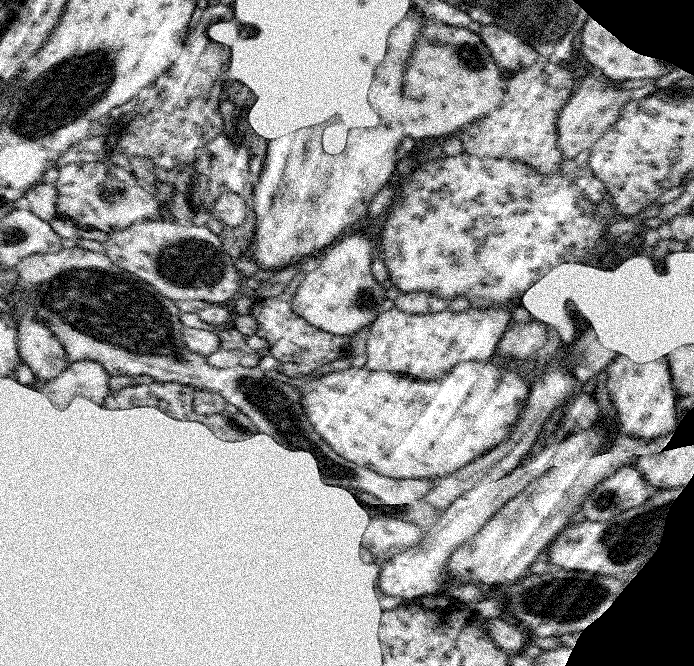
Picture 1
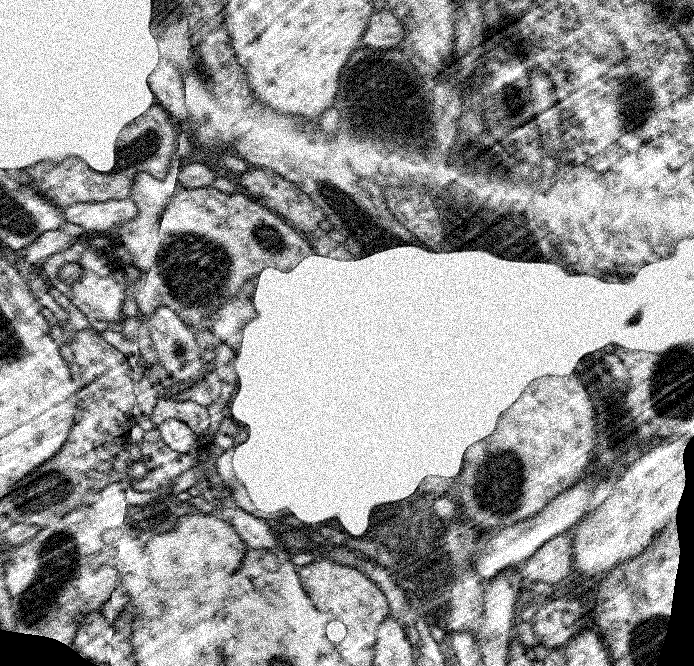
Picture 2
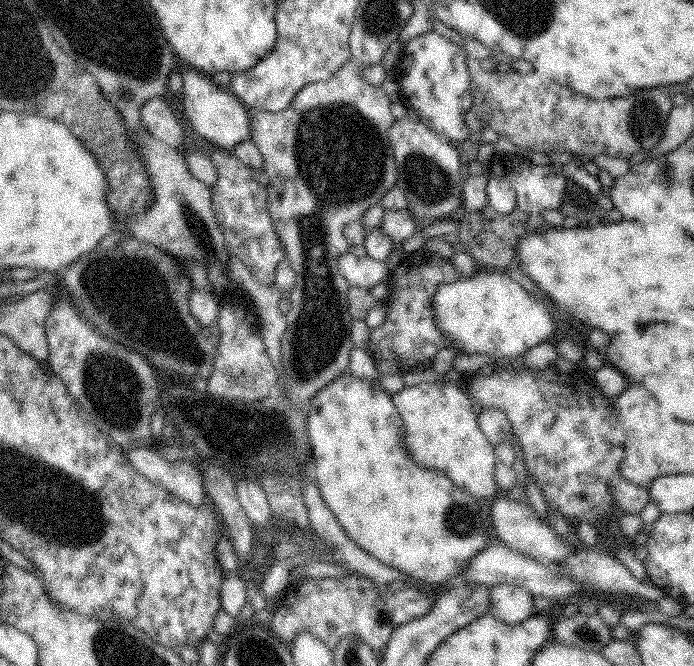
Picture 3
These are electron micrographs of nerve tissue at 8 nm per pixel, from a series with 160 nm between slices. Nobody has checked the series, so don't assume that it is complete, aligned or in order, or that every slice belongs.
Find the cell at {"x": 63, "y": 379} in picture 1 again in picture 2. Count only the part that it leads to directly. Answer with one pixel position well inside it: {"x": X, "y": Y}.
{"x": 161, "y": 77}

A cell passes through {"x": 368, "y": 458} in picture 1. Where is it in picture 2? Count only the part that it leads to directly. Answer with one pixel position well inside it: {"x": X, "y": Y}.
{"x": 530, "y": 430}

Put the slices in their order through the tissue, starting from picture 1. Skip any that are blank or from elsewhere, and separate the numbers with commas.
1, 3, 2

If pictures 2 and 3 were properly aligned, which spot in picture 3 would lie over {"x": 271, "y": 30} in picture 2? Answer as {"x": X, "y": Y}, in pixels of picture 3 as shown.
{"x": 63, "y": 162}

